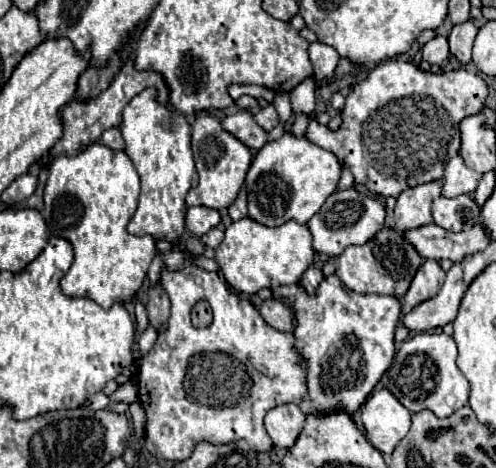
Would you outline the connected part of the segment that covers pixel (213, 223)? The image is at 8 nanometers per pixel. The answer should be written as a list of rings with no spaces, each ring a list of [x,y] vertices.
[[[189,207],[187,215],[185,215],[187,231],[195,237],[205,235],[209,229],[217,227],[219,221],[221,221],[219,213],[215,209],[209,209],[209,207]]]

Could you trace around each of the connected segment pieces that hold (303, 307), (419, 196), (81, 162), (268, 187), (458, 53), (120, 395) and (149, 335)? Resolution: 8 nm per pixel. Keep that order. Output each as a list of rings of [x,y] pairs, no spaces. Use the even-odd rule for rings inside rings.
[[[329,275],[321,281],[317,291],[309,295],[299,283],[283,285],[273,289],[273,297],[277,297],[283,305],[293,311],[293,337],[295,349],[305,359],[307,369],[307,395],[299,403],[299,409],[305,415],[325,417],[327,413],[347,413],[353,415],[363,401],[369,397],[381,375],[389,369],[395,355],[395,327],[401,315],[401,303],[395,297],[387,295],[359,295],[355,291],[345,289],[337,275]]]
[[[429,181],[405,189],[397,197],[395,225],[399,231],[409,231],[431,223],[431,201],[441,195],[441,181]]]
[[[91,143],[77,155],[59,155],[49,165],[49,179],[45,185],[45,209],[43,219],[51,231],[51,235],[61,235],[63,239],[69,239],[75,251],[75,259],[67,275],[61,279],[61,289],[69,297],[87,297],[99,303],[103,309],[109,309],[115,301],[127,301],[131,299],[139,287],[143,285],[143,279],[147,275],[147,269],[157,255],[155,239],[151,235],[131,235],[127,233],[127,223],[133,217],[137,209],[139,199],[139,175],[127,157],[125,151],[109,149],[103,143]]]
[[[285,133],[277,141],[269,141],[257,151],[247,173],[247,203],[249,217],[261,225],[277,227],[295,219],[307,223],[325,203],[325,199],[337,189],[341,179],[341,163],[331,153],[311,143],[305,135],[297,137]]]
[[[471,21],[461,23],[461,25],[455,25],[451,29],[451,33],[449,33],[451,53],[463,65],[469,65],[471,63],[471,49],[473,49],[473,43],[475,43],[475,35],[477,35],[477,27]]]
[[[136,375],[134,379],[133,384],[125,383],[125,385],[121,385],[121,387],[111,395],[111,397],[115,397],[115,405],[117,405],[117,403],[131,403],[131,401],[135,402],[139,399],[137,391],[137,389],[139,389],[139,378]]]
[[[149,325],[141,335],[139,335],[139,351],[141,351],[141,355],[145,355],[151,347],[153,347],[153,343],[155,343],[155,339],[157,339],[157,331],[155,331],[155,327],[153,325]]]

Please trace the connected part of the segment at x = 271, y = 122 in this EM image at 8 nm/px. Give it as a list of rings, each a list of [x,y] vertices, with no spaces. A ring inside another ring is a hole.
[[[267,105],[265,109],[261,109],[257,115],[255,115],[255,121],[265,129],[265,131],[271,131],[275,125],[279,125],[279,117],[277,117],[277,111],[273,105]]]

